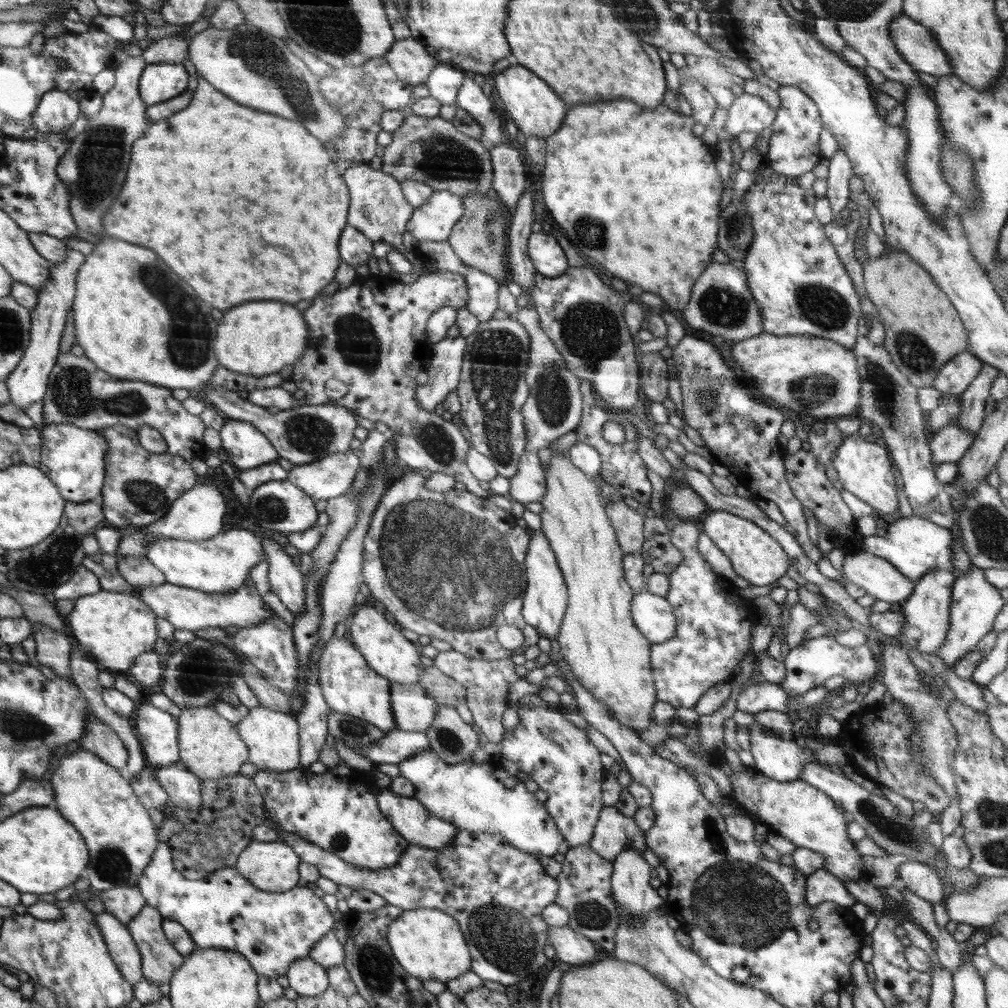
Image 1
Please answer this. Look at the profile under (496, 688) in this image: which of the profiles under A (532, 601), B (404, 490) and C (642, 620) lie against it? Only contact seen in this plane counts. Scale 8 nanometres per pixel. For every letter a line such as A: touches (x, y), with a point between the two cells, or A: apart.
A: apart
B: touches (489, 659)
C: apart

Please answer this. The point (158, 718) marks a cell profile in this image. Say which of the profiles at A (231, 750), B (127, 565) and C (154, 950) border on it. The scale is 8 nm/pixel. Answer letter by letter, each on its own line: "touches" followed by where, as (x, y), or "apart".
A: touches (177, 739)
B: apart
C: apart

